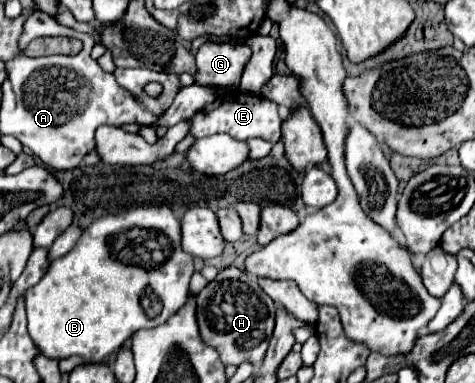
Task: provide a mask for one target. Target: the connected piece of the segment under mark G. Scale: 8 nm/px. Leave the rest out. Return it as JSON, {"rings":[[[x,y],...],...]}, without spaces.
{"rings":[[[206,43],[196,53],[198,73],[194,79],[198,85],[240,85],[242,71],[251,55],[252,50],[245,43]]]}

